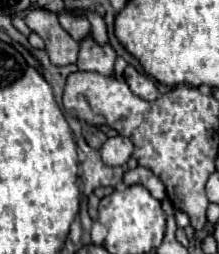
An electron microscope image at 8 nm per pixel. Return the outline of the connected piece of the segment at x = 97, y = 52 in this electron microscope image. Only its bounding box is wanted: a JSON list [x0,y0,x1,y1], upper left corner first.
[77,37,115,75]

